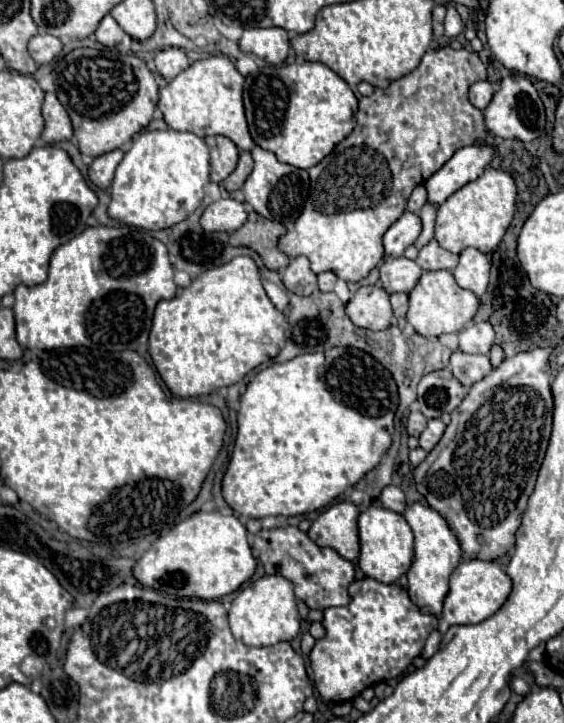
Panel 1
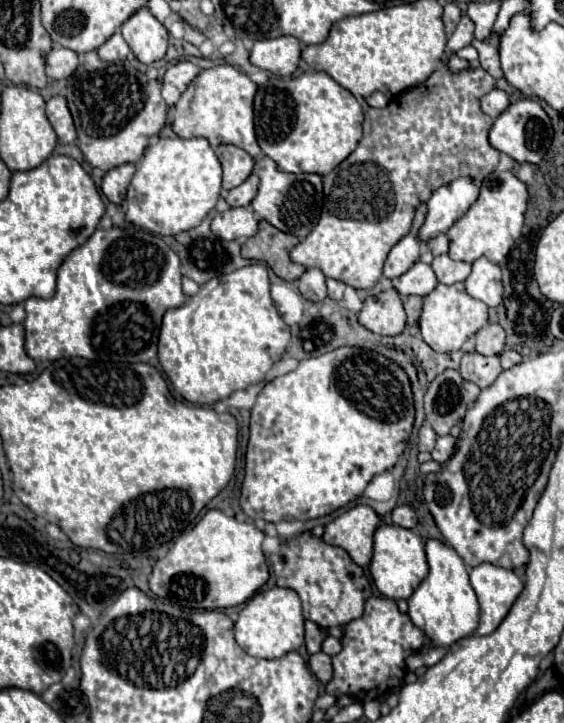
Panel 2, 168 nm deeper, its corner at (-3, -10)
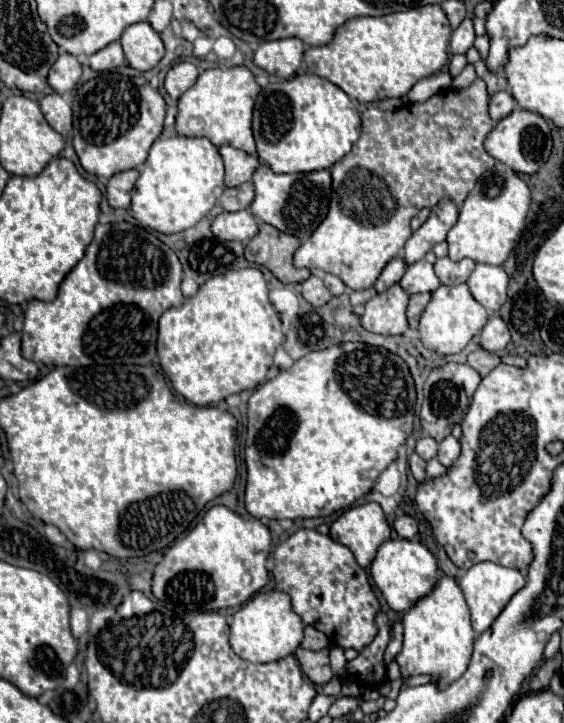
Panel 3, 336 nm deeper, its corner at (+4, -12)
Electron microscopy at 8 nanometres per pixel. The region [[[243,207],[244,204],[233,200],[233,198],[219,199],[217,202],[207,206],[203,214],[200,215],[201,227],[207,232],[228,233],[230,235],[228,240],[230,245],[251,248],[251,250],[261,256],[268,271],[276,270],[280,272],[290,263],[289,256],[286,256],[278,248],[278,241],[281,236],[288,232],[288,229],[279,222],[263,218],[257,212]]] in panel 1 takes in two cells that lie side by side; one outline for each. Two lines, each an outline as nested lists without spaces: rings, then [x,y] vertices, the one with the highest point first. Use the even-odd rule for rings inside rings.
[[[233,198],[219,199],[200,215],[201,227],[207,232],[232,233],[248,220],[248,208]]]
[[[249,210],[248,220],[241,228],[229,234],[228,242],[234,247],[251,248],[261,256],[268,271],[280,272],[290,263],[289,256],[278,248],[278,241],[287,232],[288,229],[283,224],[263,218],[257,212]]]

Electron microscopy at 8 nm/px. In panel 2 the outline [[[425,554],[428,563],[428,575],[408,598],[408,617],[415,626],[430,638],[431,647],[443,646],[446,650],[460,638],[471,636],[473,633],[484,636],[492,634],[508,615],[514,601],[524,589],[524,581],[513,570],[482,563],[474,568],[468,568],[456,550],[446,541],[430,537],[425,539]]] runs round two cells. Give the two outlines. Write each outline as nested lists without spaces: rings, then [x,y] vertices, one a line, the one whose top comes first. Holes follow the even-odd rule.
[[[430,537],[425,539],[425,554],[429,568],[428,575],[413,591],[412,596],[408,598],[407,613],[412,623],[430,638],[430,641],[432,641],[431,647],[443,646],[447,650],[451,644],[454,644],[460,638],[465,638],[475,633],[479,620],[479,605],[476,593],[474,593],[474,589],[472,589],[472,585],[469,582],[469,568],[452,546],[446,541]]]
[[[482,563],[469,568],[469,582],[479,605],[475,634],[492,634],[521,594],[524,581],[513,570]]]

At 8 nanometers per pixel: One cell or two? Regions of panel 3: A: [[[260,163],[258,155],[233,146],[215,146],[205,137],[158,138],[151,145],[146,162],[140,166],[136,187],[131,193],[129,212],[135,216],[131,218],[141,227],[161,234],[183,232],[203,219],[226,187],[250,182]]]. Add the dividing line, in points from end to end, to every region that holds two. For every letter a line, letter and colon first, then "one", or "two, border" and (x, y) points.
A: two, border (218, 147), (218, 153), (224, 169), (223, 182), (226, 186)

